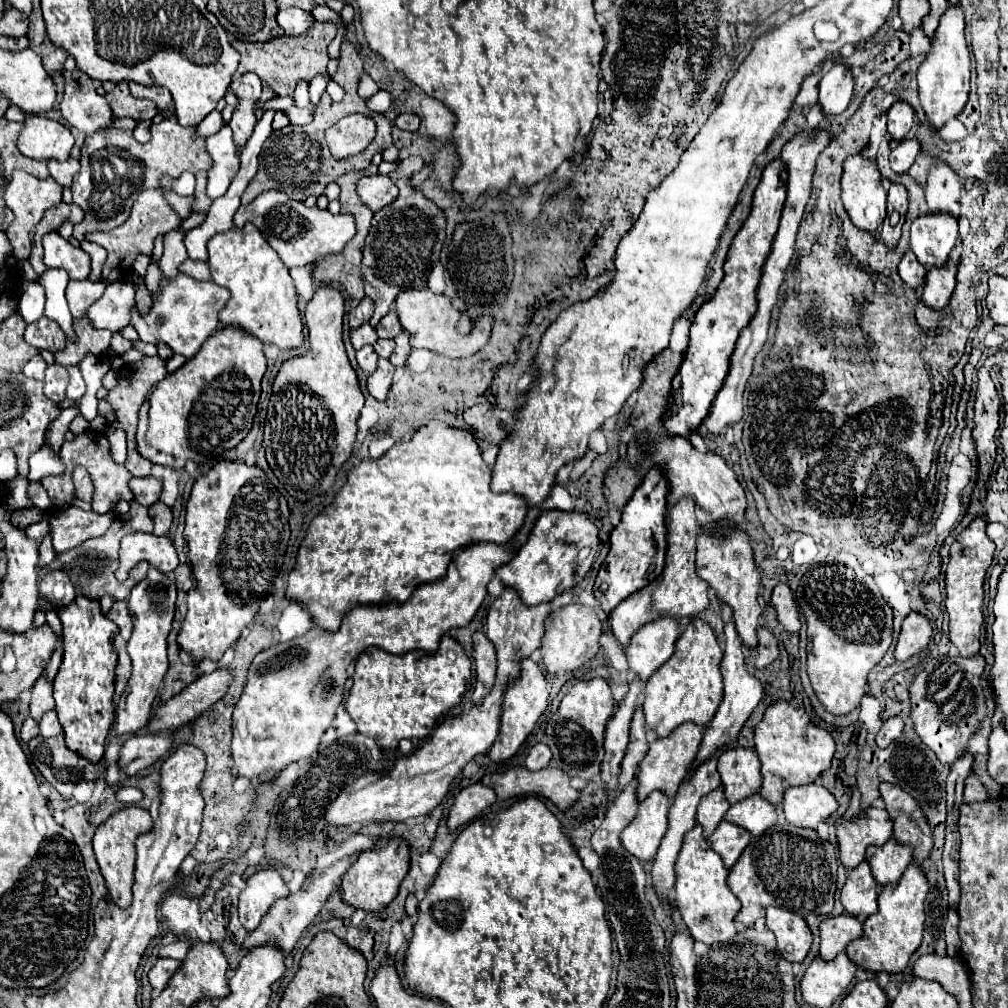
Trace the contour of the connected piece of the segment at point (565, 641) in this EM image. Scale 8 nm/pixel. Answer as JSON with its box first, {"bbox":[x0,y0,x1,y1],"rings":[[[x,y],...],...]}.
{"bbox":[541,603,603,673],"rings":[[[569,603],[561,609],[555,609],[545,619],[545,635],[541,639],[541,653],[543,653],[543,665],[549,673],[557,671],[575,671],[583,663],[595,657],[599,651],[599,637],[603,633],[603,621],[597,611],[591,607]]]}

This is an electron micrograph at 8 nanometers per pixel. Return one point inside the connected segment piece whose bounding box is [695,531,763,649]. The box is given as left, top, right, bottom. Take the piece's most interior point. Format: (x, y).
(728, 566)

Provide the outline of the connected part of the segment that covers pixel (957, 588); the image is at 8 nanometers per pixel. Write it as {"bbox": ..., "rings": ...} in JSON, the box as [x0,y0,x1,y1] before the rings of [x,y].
{"bbox":[945,515,995,657],"rings":[[[979,515],[971,521],[971,525],[961,535],[957,535],[957,539],[951,545],[949,565],[945,571],[945,589],[947,589],[945,607],[949,613],[949,639],[963,657],[977,655],[981,647],[981,641],[979,641],[981,625],[983,625],[981,607],[983,607],[983,597],[985,597],[983,581],[993,561],[993,553],[995,553],[995,543],[987,537],[985,523],[987,523],[987,517]]]}

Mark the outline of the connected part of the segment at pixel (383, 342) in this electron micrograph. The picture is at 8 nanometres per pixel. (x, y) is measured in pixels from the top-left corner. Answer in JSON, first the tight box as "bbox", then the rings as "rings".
{"bbox":[373,339,395,357],"rings":[[[379,339],[373,347],[375,347],[379,357],[389,357],[393,353],[393,349],[395,349],[395,341],[393,339]]]}

